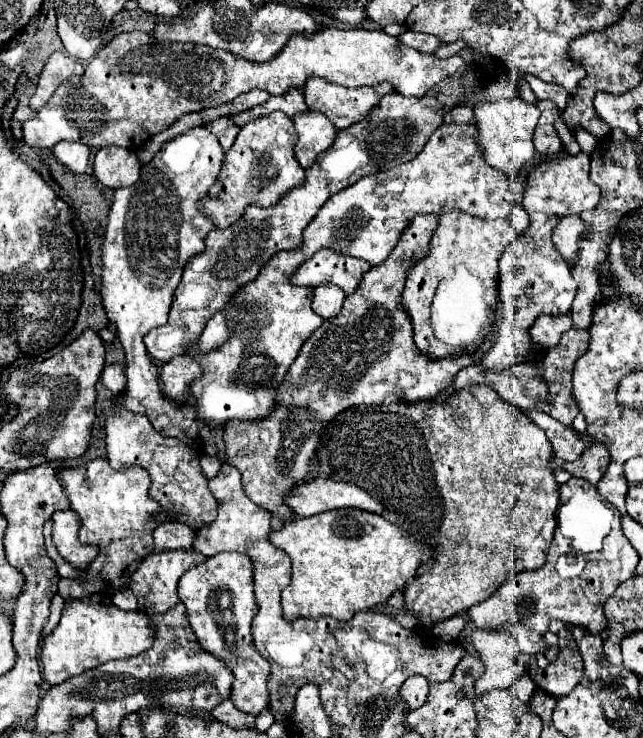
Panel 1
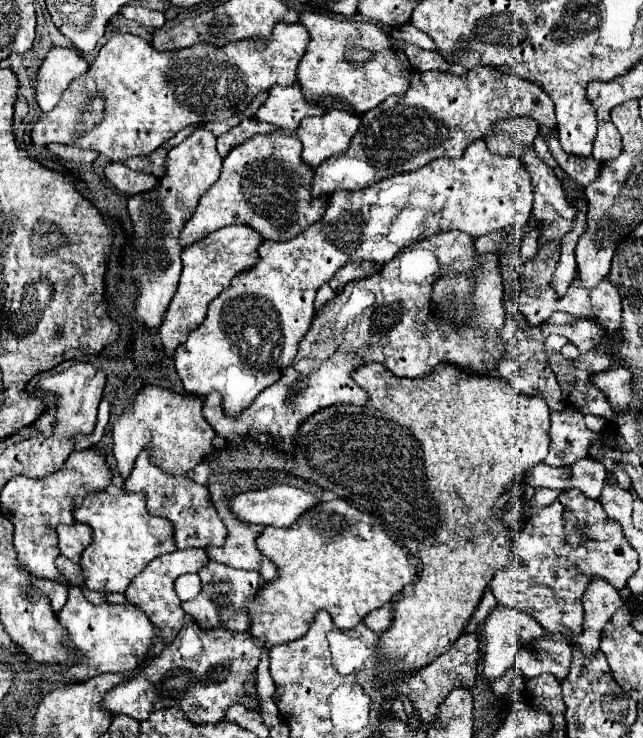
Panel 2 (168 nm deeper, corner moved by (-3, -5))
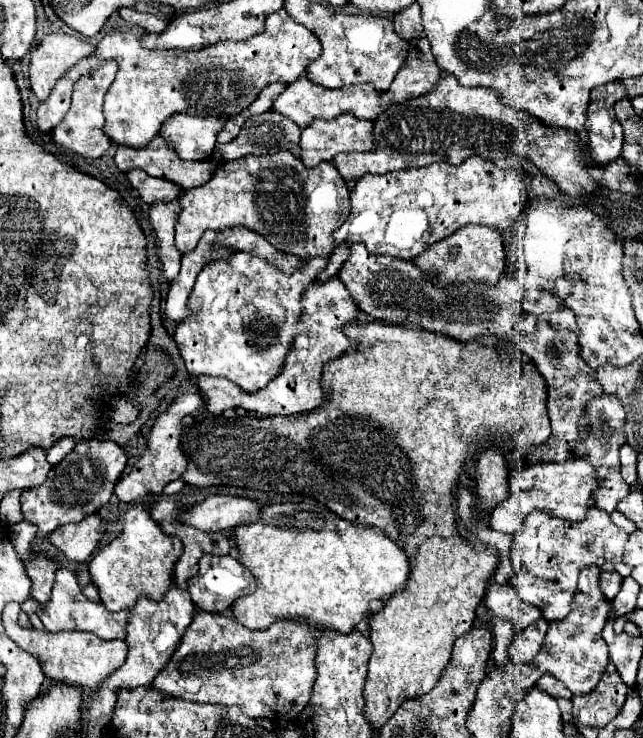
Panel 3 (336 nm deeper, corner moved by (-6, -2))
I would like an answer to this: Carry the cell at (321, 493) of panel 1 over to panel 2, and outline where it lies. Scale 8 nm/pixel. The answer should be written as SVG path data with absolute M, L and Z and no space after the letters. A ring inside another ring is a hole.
M271 486L265 490L255 490L255 492L245 492L245 494L237 494L229 500L229 510L233 512L235 518L239 518L245 524L263 524L263 526L289 526L293 524L293 520L297 520L305 510L313 508L317 502L321 502L321 498L293 488L293 486Z

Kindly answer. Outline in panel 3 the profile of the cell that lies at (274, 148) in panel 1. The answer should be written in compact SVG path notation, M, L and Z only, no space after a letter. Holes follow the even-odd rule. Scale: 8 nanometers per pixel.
M290 151L224 161L208 183L184 191L180 199L182 213L176 223L176 247L180 253L192 251L206 229L244 227L260 233L282 253L292 253L302 259L324 255L334 245L332 231L350 213L348 187L336 167L322 161L314 169L308 169Z

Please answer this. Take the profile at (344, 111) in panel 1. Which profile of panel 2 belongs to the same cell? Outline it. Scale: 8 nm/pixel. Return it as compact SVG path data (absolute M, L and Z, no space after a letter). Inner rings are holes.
M303 12L299 24L303 24L309 30L311 42L307 46L305 56L299 62L297 80L311 102L319 102L321 98L341 96L345 104L335 102L329 106L329 110L333 108L343 110L345 106L349 106L357 114L363 114L379 106L385 98L393 94L405 94L409 90L413 68L407 56L403 54L403 50L391 42L389 34L383 32L381 26L371 22L335 20L327 14L317 14L317 12ZM351 48L365 48L373 52L373 56L365 62L353 62L347 58L347 50Z

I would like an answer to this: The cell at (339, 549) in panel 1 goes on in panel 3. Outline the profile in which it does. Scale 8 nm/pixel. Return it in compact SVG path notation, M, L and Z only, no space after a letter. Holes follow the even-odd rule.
M304 501L264 505L262 513L262 519L234 529L240 563L244 563L258 579L258 589L232 605L234 619L248 629L266 629L276 621L290 619L318 627L330 625L340 633L350 633L366 615L370 615L372 601L388 599L408 583L410 563L406 553L376 527L360 527L338 517L326 505Z

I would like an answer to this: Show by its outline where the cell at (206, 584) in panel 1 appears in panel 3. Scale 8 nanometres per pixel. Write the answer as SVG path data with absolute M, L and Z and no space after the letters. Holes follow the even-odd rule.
M204 555L198 567L200 567L198 575L188 579L188 591L192 595L194 607L200 611L214 611L214 613L228 611L238 597L250 595L256 589L256 577L252 575L252 571L248 571L248 567L244 567L238 559L230 555L224 555L224 557Z

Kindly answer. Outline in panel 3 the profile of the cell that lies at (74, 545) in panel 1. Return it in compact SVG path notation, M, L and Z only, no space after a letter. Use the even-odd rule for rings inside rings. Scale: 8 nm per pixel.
M88 515L76 525L62 525L50 535L54 543L68 559L88 561L104 535L104 519L100 515Z

